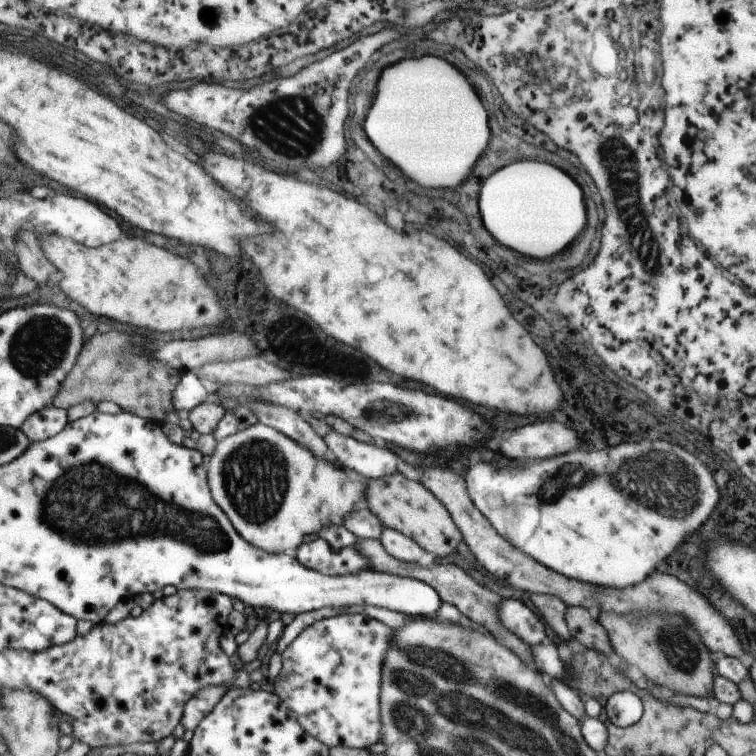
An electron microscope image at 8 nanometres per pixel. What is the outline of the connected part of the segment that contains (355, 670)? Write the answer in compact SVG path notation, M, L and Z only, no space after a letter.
M365 613L342 614L329 617L304 628L282 652L282 669L272 681L274 693L293 710L293 714L310 736L317 737L325 746L344 746L368 749L380 738L380 692L382 666L391 646L394 630Z

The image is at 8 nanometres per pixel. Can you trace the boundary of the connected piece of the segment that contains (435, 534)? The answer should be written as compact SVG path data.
M399 471L378 479L370 479L366 492L366 502L370 510L380 518L384 527L397 529L406 537L412 537L427 552L434 552L435 556L443 558L452 554L462 542L461 532L449 510L437 500L435 494L420 482L408 480Z

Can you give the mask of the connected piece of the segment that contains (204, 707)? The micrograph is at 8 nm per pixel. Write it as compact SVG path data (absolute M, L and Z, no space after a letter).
M211 685L198 692L185 706L182 726L186 730L194 731L196 726L218 705L228 690L226 686Z

